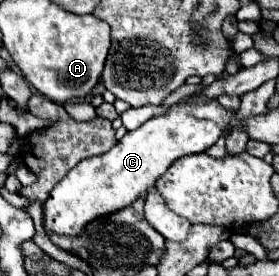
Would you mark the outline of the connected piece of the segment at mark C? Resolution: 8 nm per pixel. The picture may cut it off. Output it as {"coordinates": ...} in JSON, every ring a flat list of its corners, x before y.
{"coordinates":[[202,93,190,95,186,101,180,101,164,113,164,117,152,117,136,131,128,131,106,155,96,155,90,159,80,161,74,169,68,171,68,175,50,191,48,201,44,203,44,227,46,231,54,231,60,235,78,235,86,223,90,223,96,217,114,213,122,207,132,205,138,197,144,197,148,189,154,187,156,179,166,173,166,169,180,157,194,155,206,151,210,145,214,145,224,133,230,133,236,127,236,109,226,109,218,103,218,99,208,99]]}

